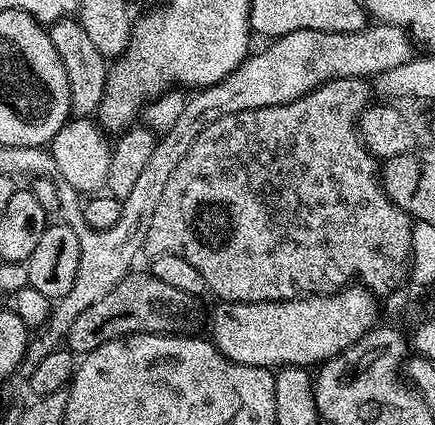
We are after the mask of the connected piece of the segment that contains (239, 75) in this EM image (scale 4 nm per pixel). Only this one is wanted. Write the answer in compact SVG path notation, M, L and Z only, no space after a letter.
M380 22L372 26L360 28L358 32L340 34L325 35L315 30L295 30L286 36L278 36L272 42L266 43L269 45L262 52L254 51L236 72L232 72L218 84L194 91L186 99L183 114L176 119L175 126L158 139L151 158L147 158L147 166L143 166L131 194L127 194L127 198L121 201L121 217L119 222L115 222L115 226L107 230L95 230L87 226L85 213L79 208L59 212L60 223L75 230L75 238L79 238L79 270L75 273L75 283L72 284L71 290L67 290L63 298L56 300L49 319L30 339L29 348L25 351L25 362L19 369L20 375L29 377L33 368L39 366L39 362L43 362L43 358L47 358L47 354L54 352L68 337L71 322L75 322L75 318L79 318L83 310L99 302L99 298L104 298L108 292L115 290L115 286L124 276L130 275L134 267L133 259L136 258L137 252L139 256L142 251L145 235L151 226L151 218L155 218L155 206L159 206L159 198L163 198L163 190L167 190L167 178L171 178L183 154L187 154L195 138L199 138L199 134L203 134L207 126L219 122L219 118L239 114L248 108L266 108L293 102L303 98L311 90L320 88L328 80L352 76L375 78L380 72L403 66L403 62L413 59L415 44L404 28Z

